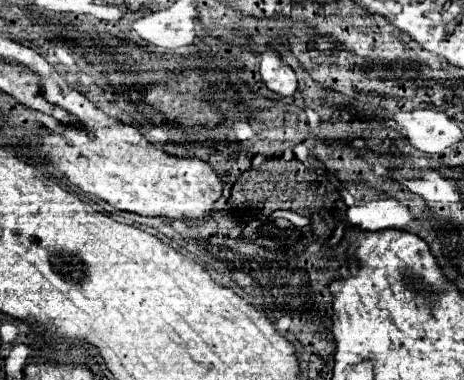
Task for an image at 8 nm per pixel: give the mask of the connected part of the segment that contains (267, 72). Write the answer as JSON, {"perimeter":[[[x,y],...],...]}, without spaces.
{"perimeter":[[[266,50],[262,54],[260,74],[262,74],[262,82],[266,84],[266,88],[276,92],[278,96],[286,98],[296,92],[294,70],[288,64],[284,64],[284,60],[274,50]]]}

